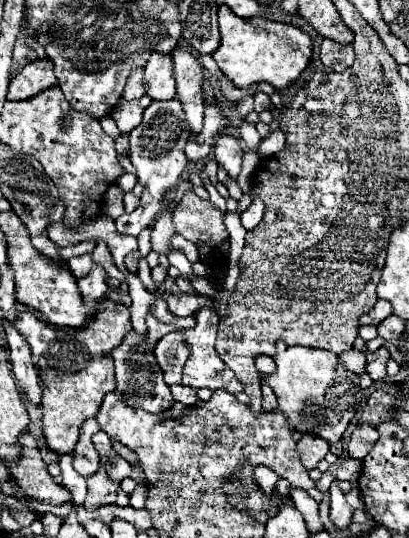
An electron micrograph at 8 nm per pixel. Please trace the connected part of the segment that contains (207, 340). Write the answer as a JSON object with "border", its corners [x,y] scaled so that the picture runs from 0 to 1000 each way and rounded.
{"border":[[[491,574],[477,582],[482,604],[472,612],[452,612],[452,634],[467,649],[467,664],[447,686],[447,716],[462,716],[472,723],[491,723],[506,719],[516,727],[531,723],[550,723],[560,730],[584,730],[594,727],[594,716],[579,708],[579,701],[565,693],[565,686],[555,686],[555,678],[545,678],[545,671],[535,667],[535,660],[526,656],[526,619],[531,619],[531,604],[535,604],[535,586],[516,574]]]}

